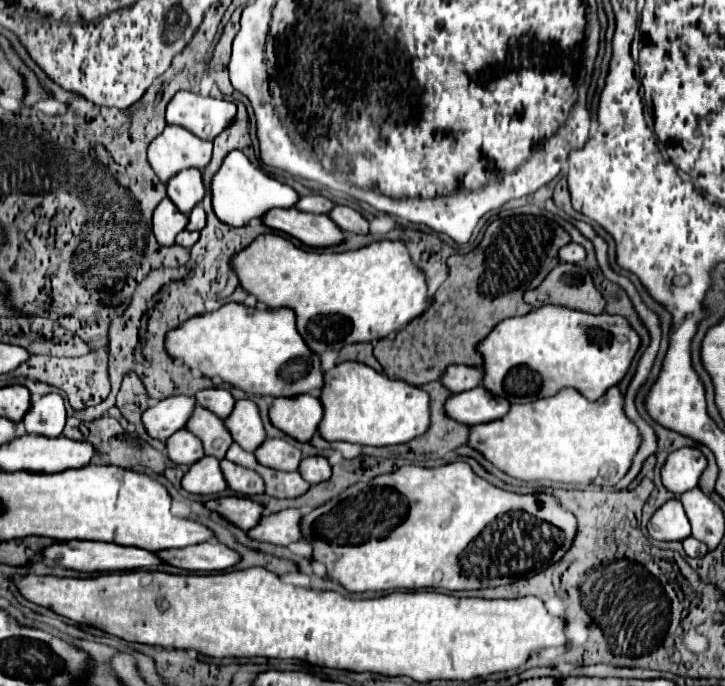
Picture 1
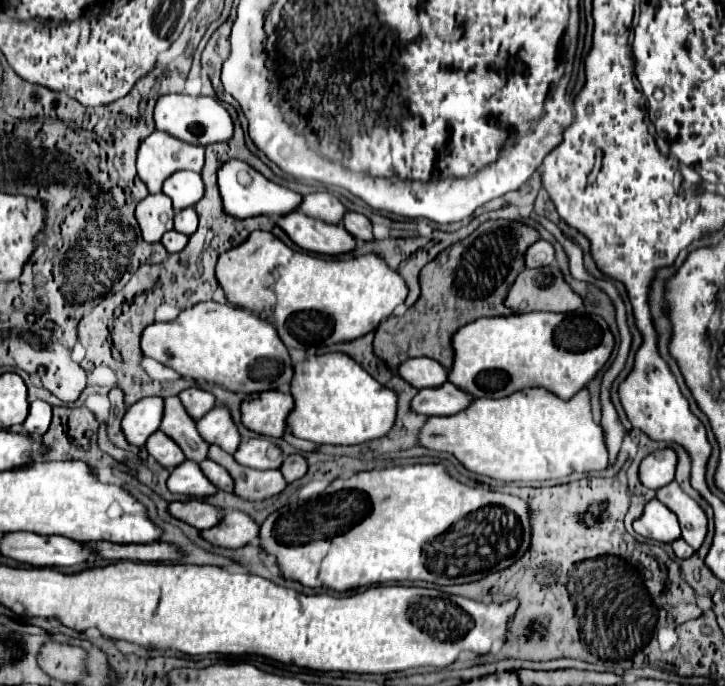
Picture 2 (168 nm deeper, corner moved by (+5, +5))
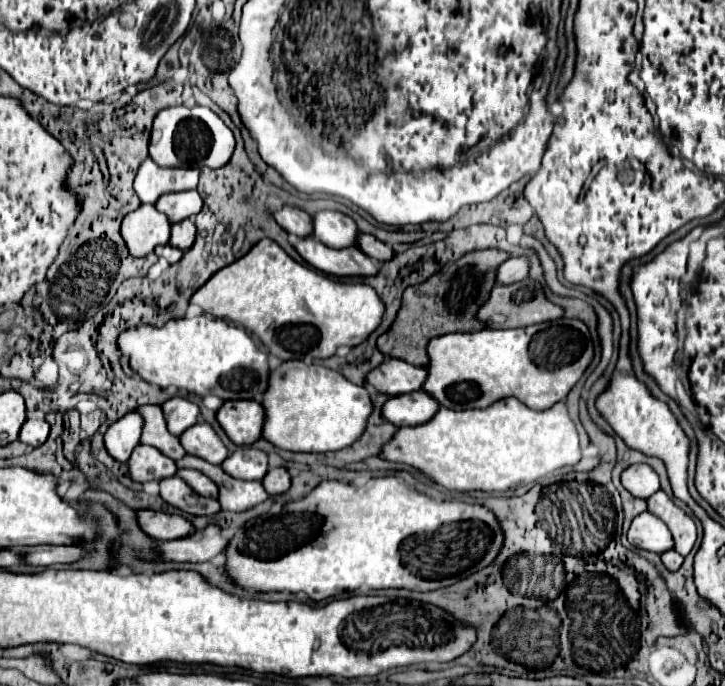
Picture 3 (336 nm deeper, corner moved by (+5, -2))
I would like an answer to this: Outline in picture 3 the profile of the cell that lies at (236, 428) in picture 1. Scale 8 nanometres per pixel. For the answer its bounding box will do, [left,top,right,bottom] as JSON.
[179,423,227,465]

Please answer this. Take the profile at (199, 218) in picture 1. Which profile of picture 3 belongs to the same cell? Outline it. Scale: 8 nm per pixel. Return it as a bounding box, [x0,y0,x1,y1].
[169,219,195,251]

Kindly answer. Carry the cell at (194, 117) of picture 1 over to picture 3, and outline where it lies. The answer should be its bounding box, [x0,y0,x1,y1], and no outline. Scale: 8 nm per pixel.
[149,105,235,169]

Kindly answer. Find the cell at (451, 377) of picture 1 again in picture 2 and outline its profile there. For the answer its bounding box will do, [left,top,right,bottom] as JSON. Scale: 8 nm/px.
[397,358,449,388]

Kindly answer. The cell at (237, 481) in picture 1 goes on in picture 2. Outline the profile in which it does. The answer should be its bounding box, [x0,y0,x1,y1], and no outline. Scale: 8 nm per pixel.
[199,460,235,492]

